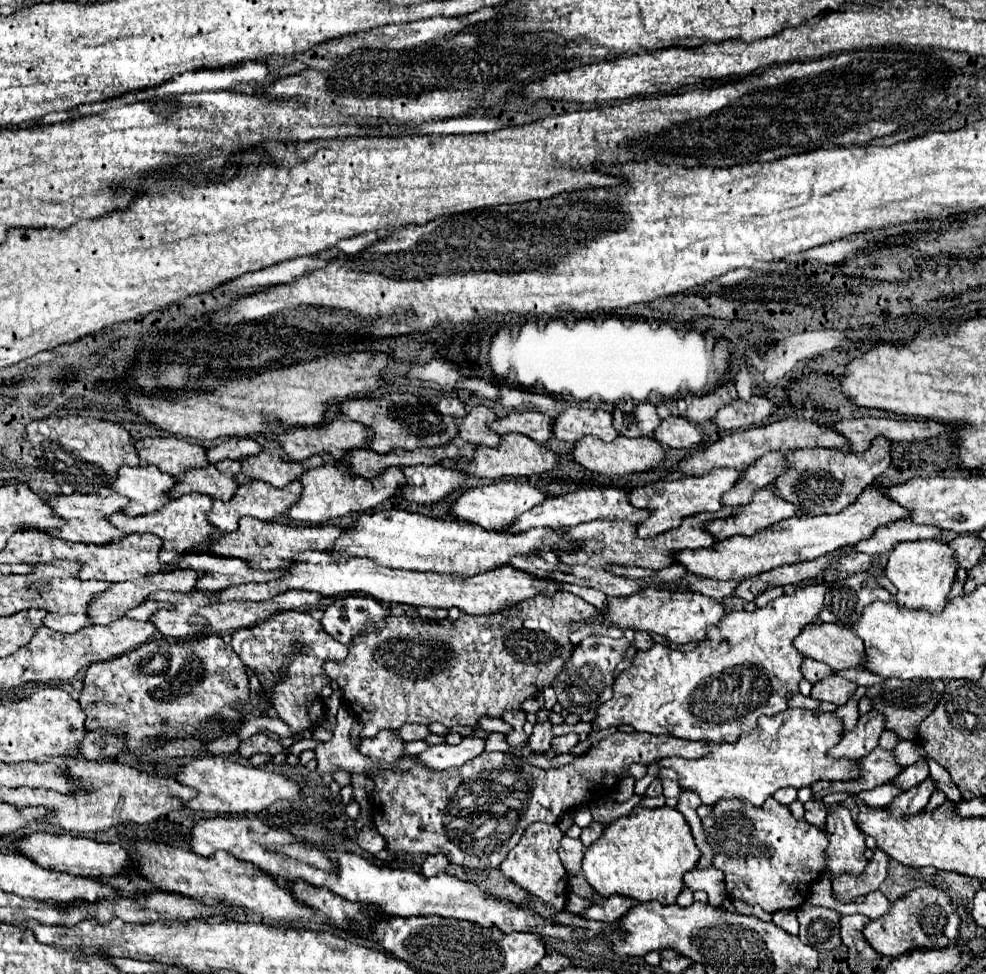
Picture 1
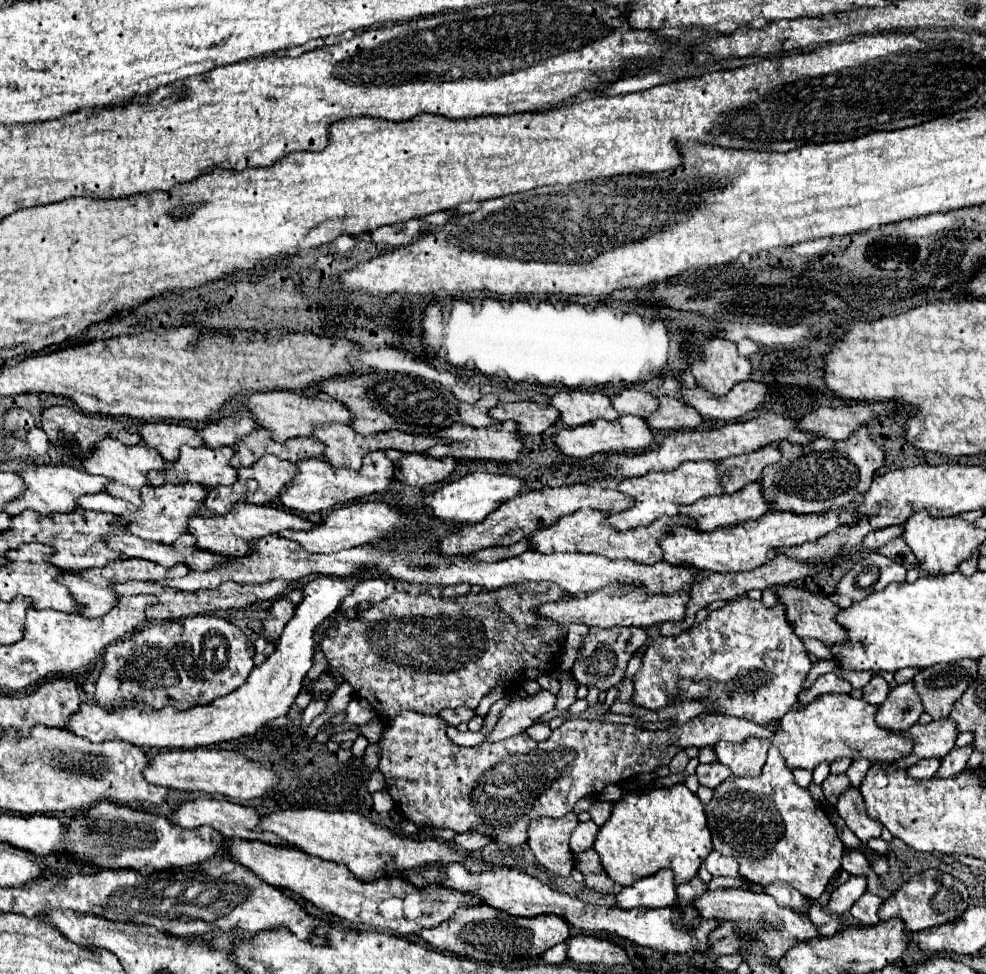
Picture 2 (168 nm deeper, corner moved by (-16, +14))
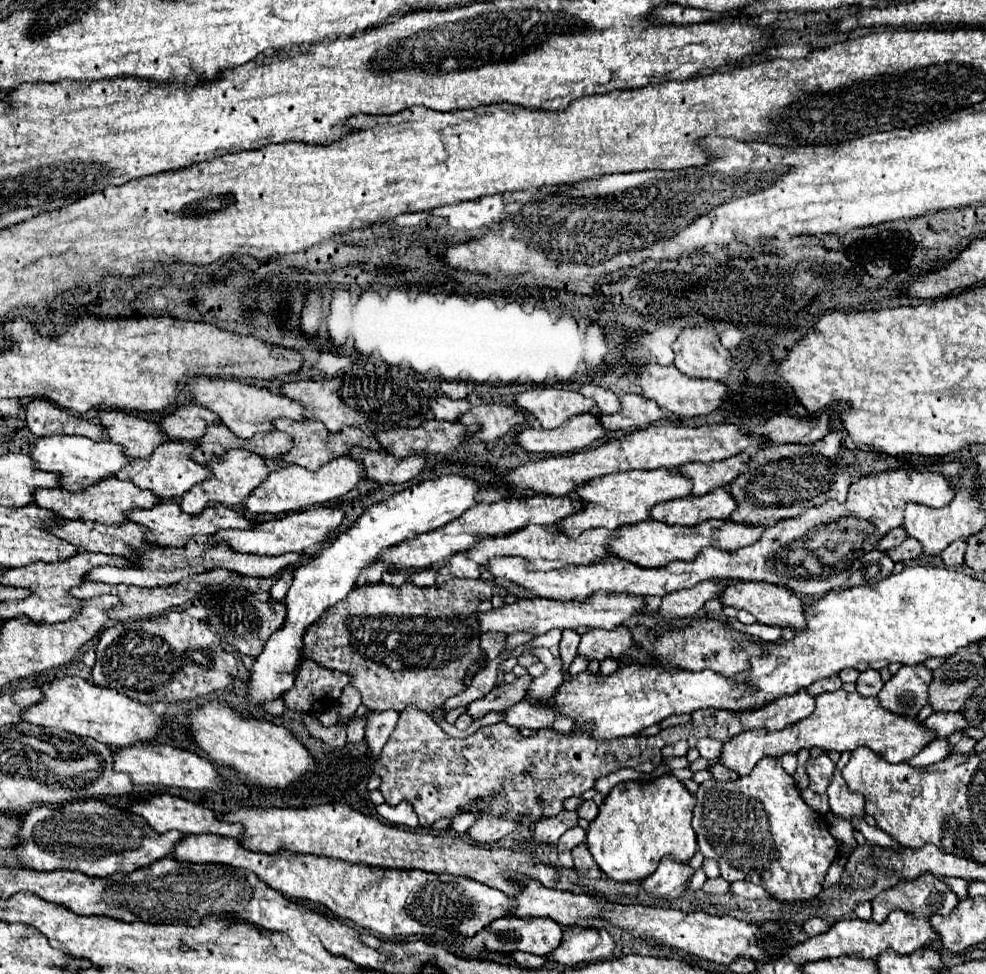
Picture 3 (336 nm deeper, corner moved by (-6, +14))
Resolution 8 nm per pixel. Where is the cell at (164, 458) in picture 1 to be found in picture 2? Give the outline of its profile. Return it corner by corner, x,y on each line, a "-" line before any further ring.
144,423
136,425
134,431
144,439
146,447
156,449
164,461
172,463
178,457
178,447
202,447
202,439
198,437
196,429
176,423

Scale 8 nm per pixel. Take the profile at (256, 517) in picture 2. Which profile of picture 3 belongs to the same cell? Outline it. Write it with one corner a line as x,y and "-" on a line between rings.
162,501
154,509
144,509
144,511
134,509
134,513
130,513
130,521
146,525
150,529
146,539
154,545
160,545
160,547
184,547
194,535
214,535
220,529
230,529
230,527
234,527
234,529
254,529
256,527
256,521
246,519
244,515
240,515
234,509
224,507
220,503
210,505
210,509
204,509
200,515
186,515
180,509
178,503

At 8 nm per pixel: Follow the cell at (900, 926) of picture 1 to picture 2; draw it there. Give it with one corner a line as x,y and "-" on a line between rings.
932,869
908,879
896,893
884,899
878,915
880,915
880,921
900,917
906,923
908,931
924,931
928,927
938,927
938,925
958,919
966,911
968,899
970,899
968,891
960,879
948,873
942,873
938,869

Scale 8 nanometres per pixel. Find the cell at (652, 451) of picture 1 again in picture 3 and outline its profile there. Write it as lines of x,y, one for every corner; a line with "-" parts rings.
586,413
572,417
566,425
558,429
524,429
516,441
520,447
534,451
534,453
548,453
548,455
570,455
584,449
590,449
596,441
606,441
612,437
612,431
606,431
600,423
598,415

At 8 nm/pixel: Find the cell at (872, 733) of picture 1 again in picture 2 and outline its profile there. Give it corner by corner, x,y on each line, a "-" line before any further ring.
912,681
896,685
886,701
878,707
876,723
884,729
904,731
910,729
914,723
918,723
920,715
924,713
924,705
912,685

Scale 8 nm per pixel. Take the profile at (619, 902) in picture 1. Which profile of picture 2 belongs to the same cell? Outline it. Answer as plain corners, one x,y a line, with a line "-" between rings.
662,869
652,877
644,877
634,885
624,887
616,897
616,905
622,909
634,909
634,907
654,909
654,907
670,907
676,903
678,895
672,869

